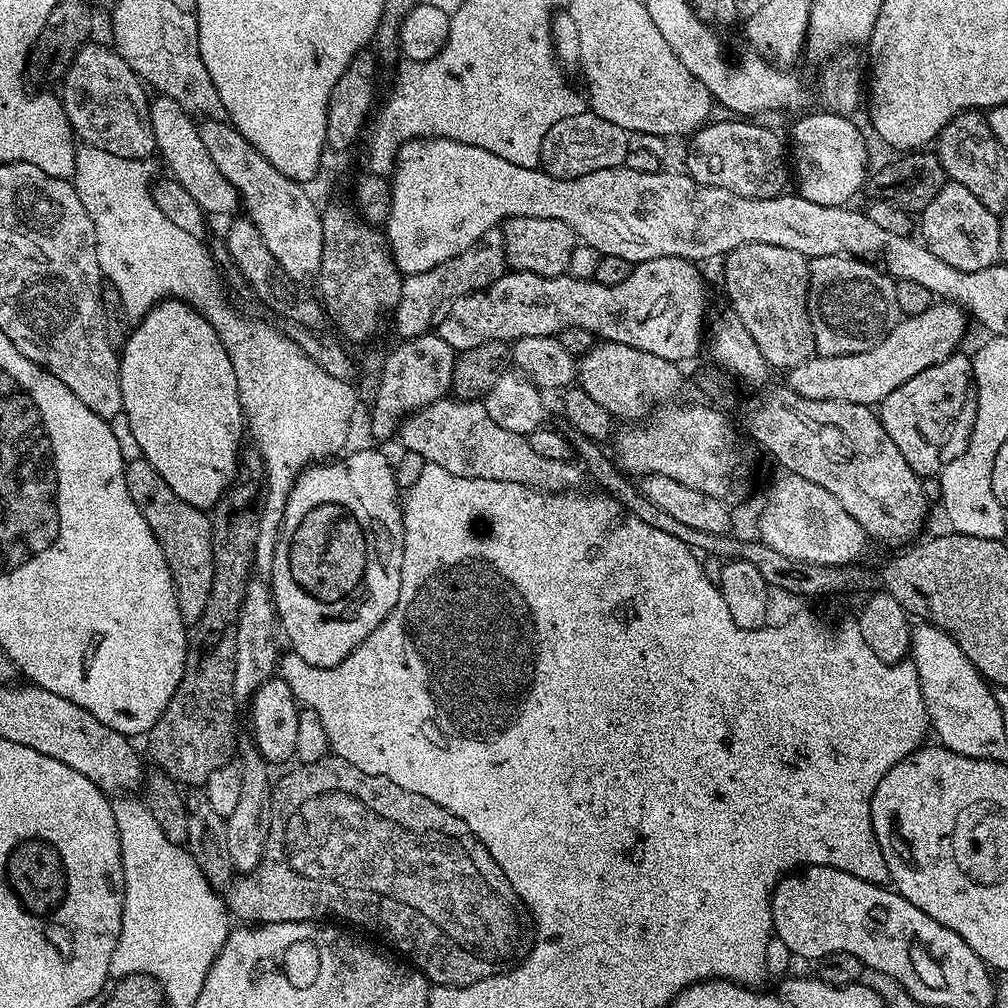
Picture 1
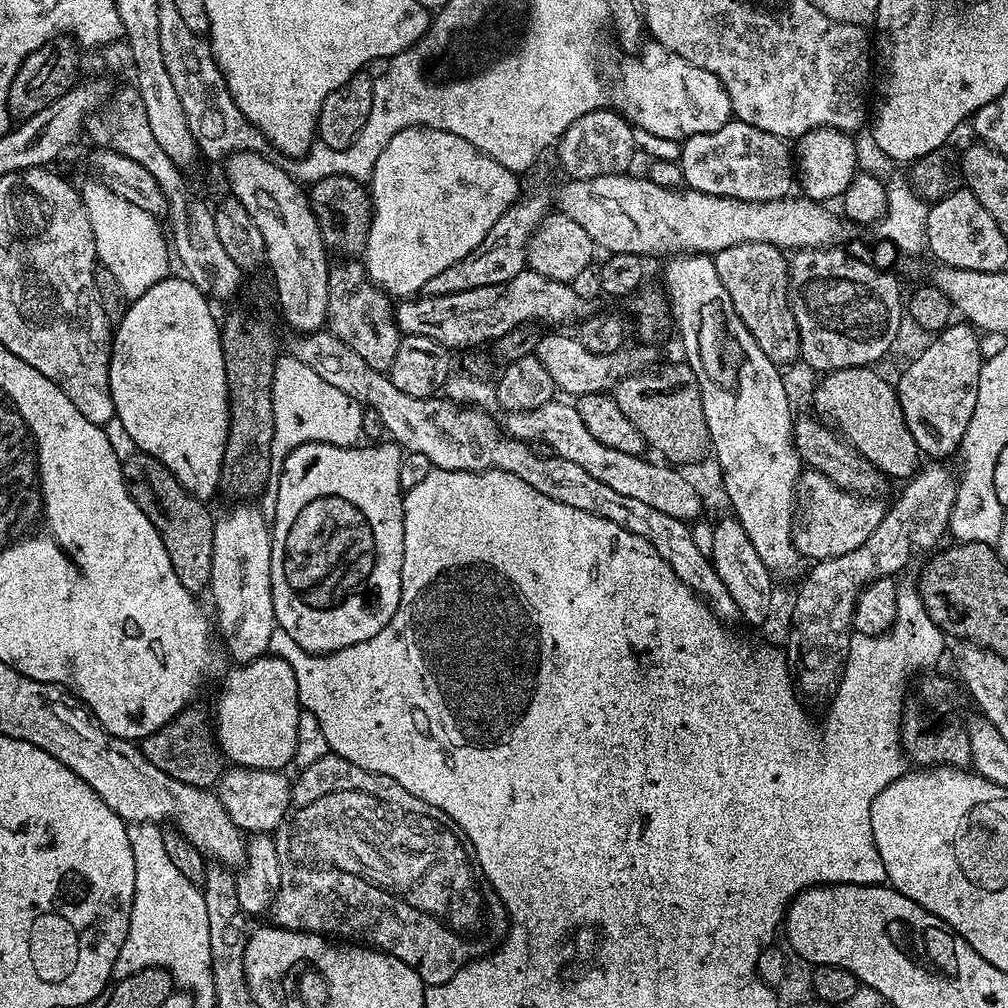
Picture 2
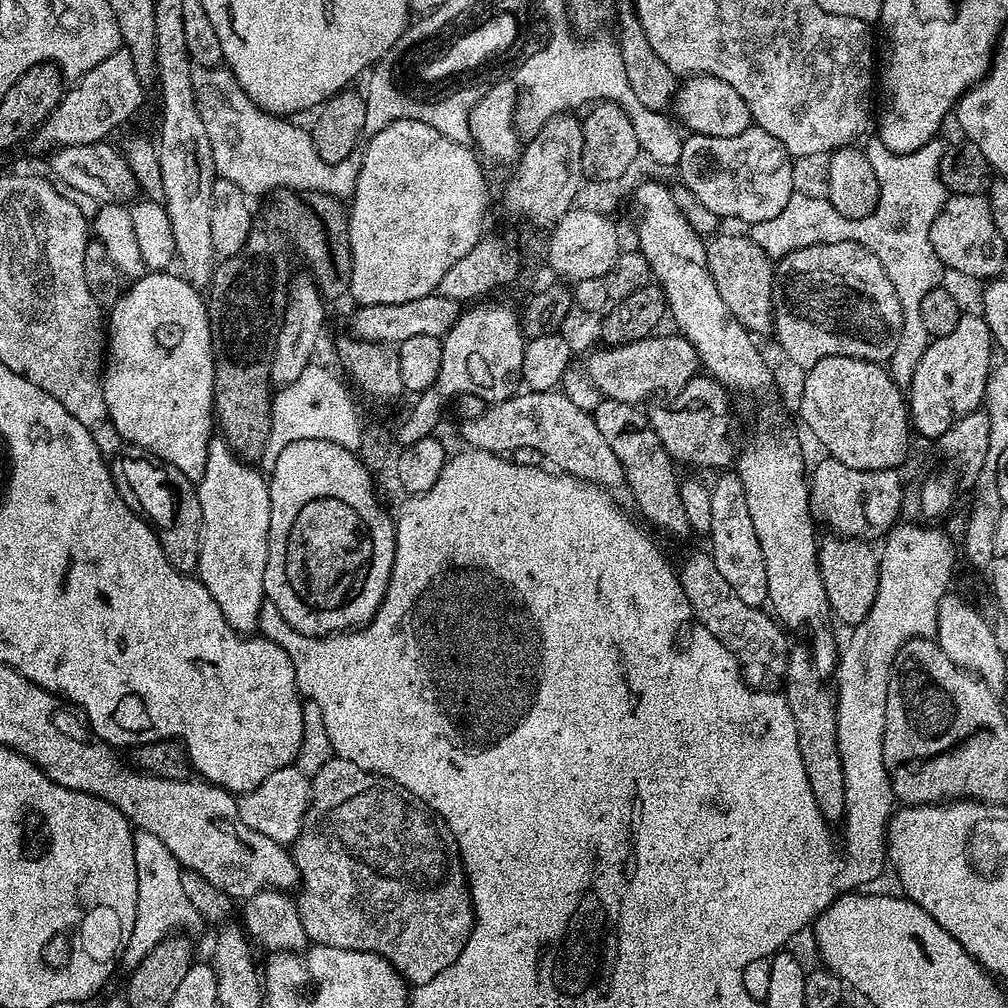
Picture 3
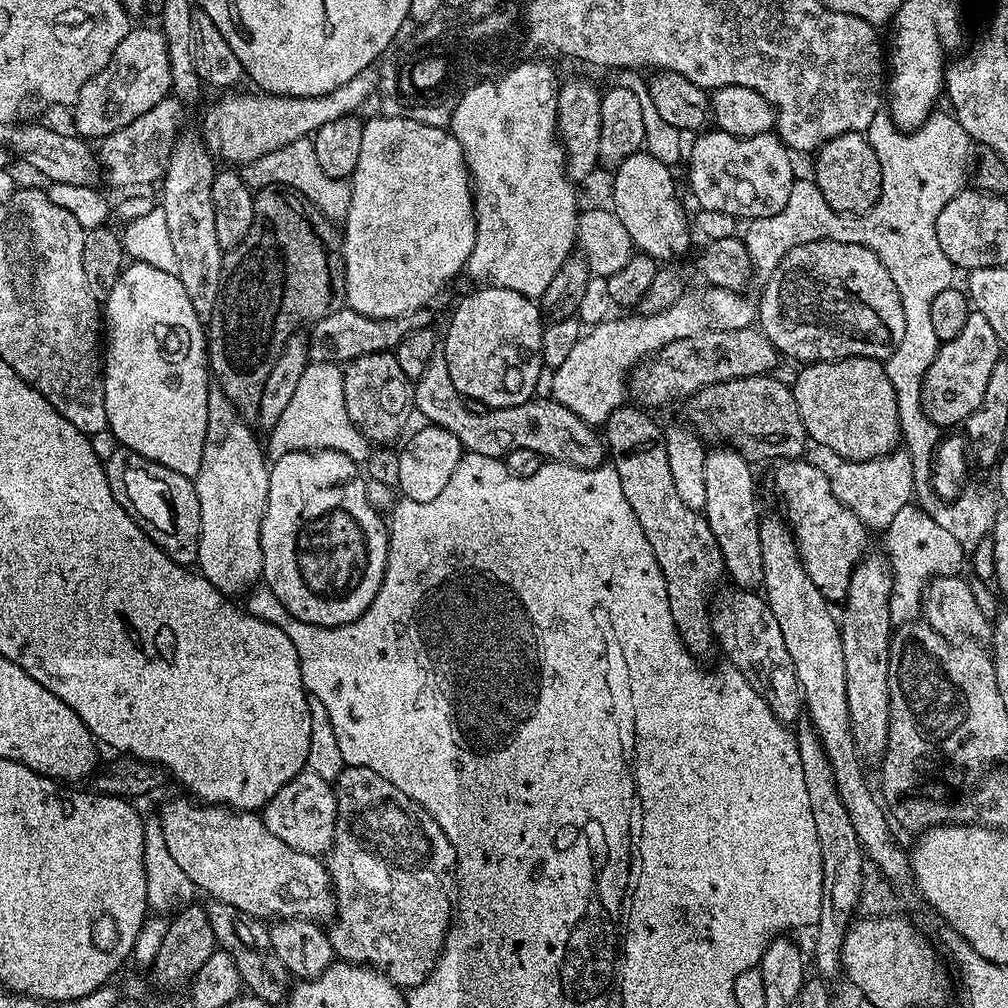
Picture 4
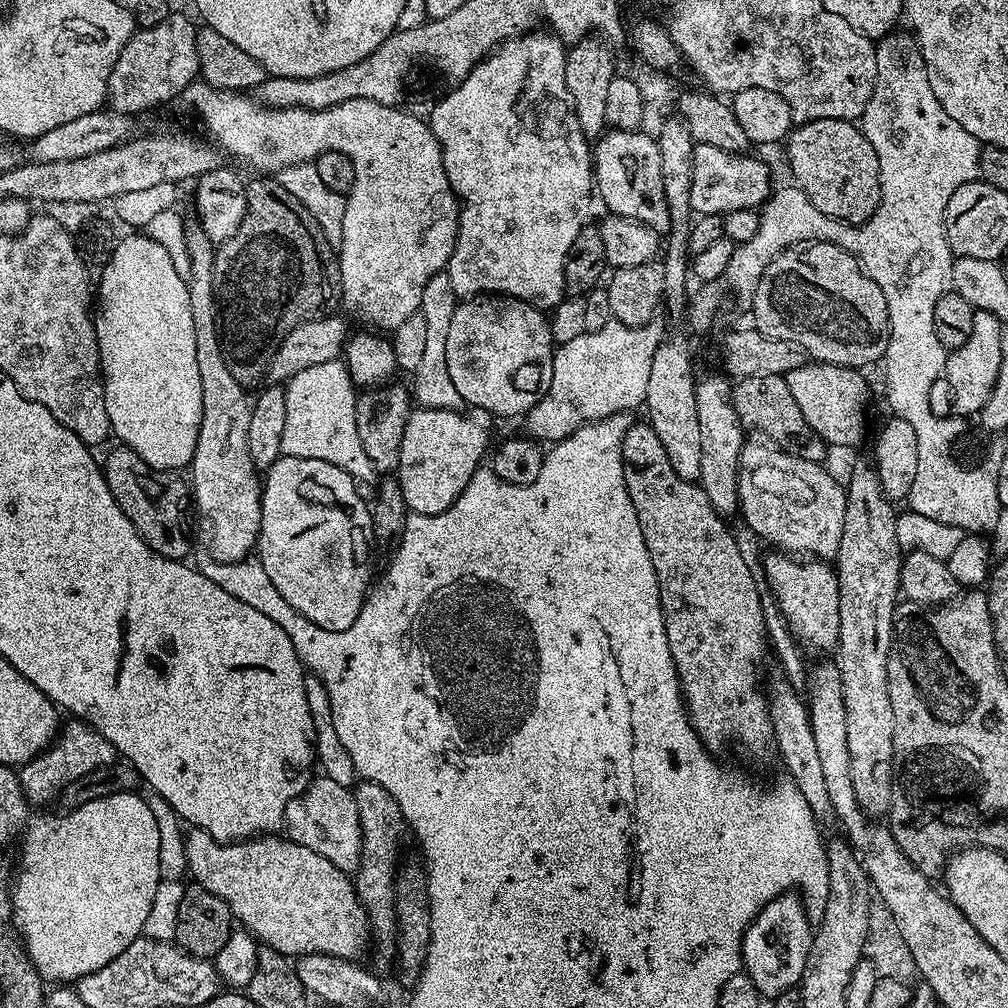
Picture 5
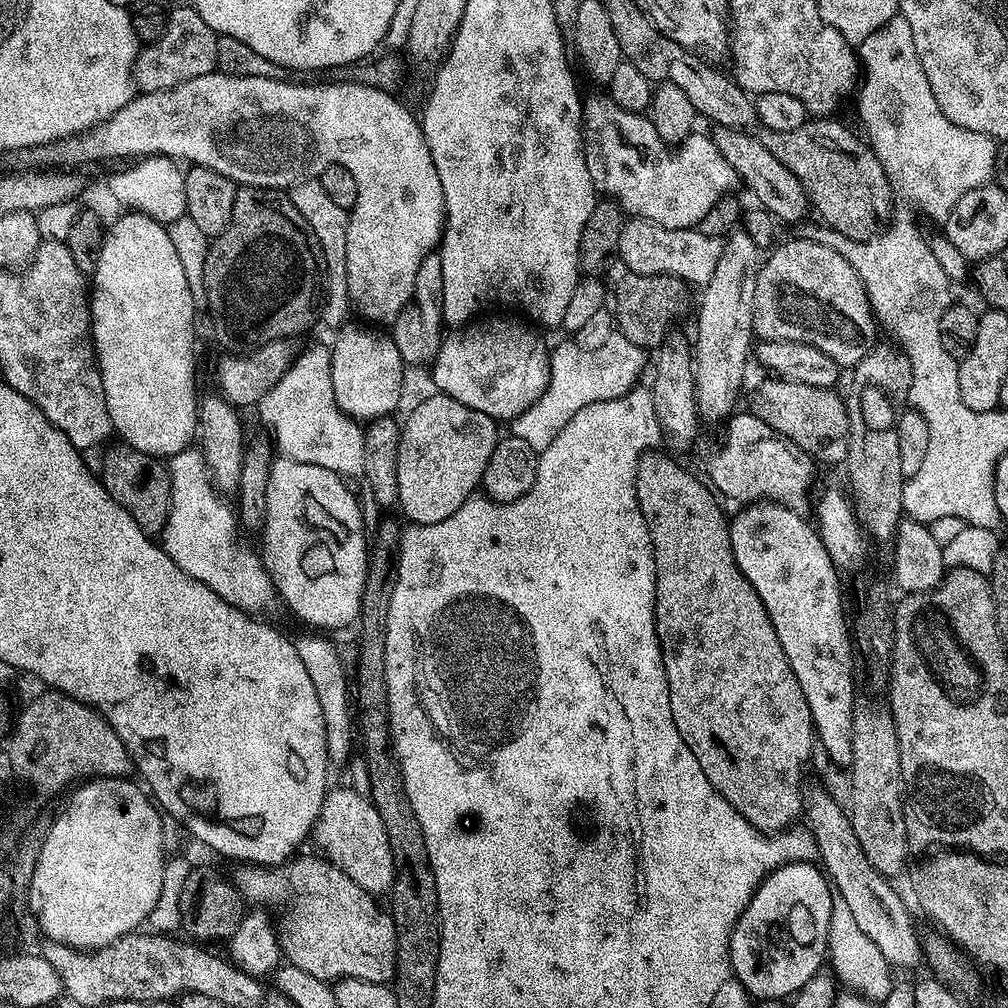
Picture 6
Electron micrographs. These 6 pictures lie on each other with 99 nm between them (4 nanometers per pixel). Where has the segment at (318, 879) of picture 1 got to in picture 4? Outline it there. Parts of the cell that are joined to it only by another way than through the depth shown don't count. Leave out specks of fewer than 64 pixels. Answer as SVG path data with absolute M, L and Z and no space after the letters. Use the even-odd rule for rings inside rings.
M346 766L334 781L334 791L336 838L326 856L332 891L336 893L333 928L327 929L330 946L341 961L371 966L401 990L417 988L434 970L444 949L444 940L450 935L458 849L422 805L402 794L386 778L374 774L374 770Z

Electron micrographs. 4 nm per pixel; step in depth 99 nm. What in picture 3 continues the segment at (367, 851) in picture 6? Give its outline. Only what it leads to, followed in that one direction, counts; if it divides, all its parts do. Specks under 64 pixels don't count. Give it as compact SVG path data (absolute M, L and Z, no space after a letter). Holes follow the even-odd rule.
M295 766L276 770L254 790L243 793L236 805L240 811L242 822L250 826L258 834L266 834L266 838L274 838L274 842L291 846L296 843L304 830L306 817L312 803L312 782L308 775Z

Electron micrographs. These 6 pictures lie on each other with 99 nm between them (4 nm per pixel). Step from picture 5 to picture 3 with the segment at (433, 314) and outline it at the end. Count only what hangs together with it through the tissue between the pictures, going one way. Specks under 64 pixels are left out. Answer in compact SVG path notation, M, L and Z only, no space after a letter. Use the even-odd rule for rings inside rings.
M524 390L521 396L520 394L521 392L513 394L506 400L489 403L481 416L466 421L460 428L461 434L464 435L463 443L469 448L497 454L516 454L519 453L522 446L534 446L534 450L538 450L538 454L542 454L553 469L575 476L577 480L599 484L608 490L613 490L612 488L618 487L619 484L621 487L625 483L626 477L622 462L618 462L618 458L614 454L614 450L610 450L606 438L602 438L598 426L592 421L591 411L574 406L574 402L560 390L551 392Z

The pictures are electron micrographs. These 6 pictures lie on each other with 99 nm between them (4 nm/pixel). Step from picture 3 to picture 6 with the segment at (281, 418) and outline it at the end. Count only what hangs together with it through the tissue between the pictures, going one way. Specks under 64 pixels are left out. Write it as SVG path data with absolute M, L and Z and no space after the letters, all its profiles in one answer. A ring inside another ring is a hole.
M320 344L306 349L301 356L299 353L286 374L282 374L282 378L278 378L274 387L264 395L258 411L263 422L272 430L271 439L283 457L294 462L306 462L310 466L322 466L341 478L358 480L365 472L365 429L347 416L335 401L334 385L331 381L331 358L331 351Z

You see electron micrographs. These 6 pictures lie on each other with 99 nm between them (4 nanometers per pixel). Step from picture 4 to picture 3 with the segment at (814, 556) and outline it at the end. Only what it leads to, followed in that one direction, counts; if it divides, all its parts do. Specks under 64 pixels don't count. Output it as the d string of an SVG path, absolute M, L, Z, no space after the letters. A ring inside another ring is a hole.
M855 538L821 539L818 544L820 573L826 590L828 606L833 617L837 616L844 624L859 626L876 602L876 595L882 583L882 560L872 549L871 543Z

